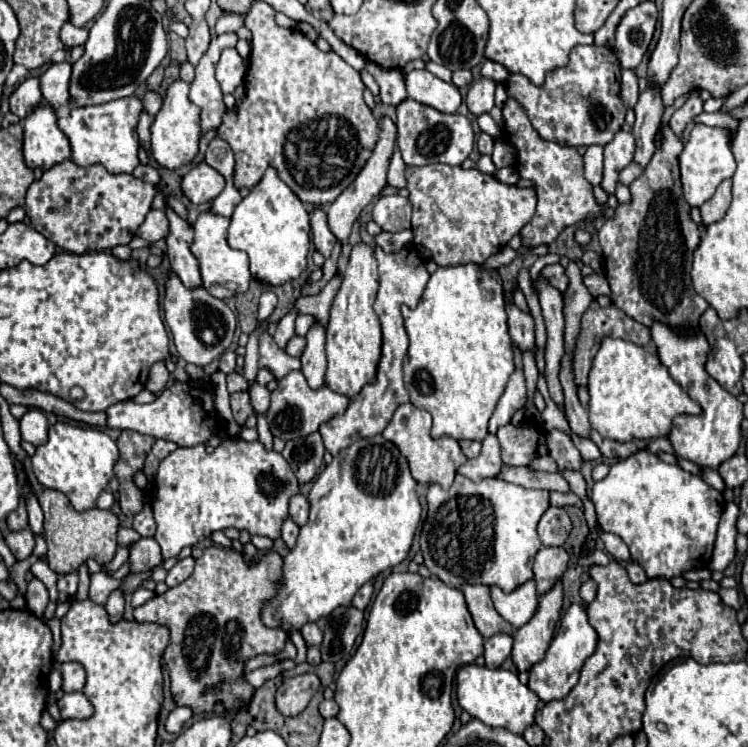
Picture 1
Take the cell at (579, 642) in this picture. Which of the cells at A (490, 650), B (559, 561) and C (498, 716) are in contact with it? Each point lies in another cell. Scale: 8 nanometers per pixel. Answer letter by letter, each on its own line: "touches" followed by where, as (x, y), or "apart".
A: apart
B: apart
C: touches (534, 692)

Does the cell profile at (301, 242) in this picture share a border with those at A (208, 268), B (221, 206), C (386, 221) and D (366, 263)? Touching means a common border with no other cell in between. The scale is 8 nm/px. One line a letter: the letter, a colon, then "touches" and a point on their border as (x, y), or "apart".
A: touches (238, 249)
B: touches (235, 207)
C: apart
D: apart

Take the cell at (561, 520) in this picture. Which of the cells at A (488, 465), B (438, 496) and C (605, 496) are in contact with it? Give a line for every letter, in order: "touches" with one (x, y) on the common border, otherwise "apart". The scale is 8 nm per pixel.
A: apart
B: touches (537, 525)
C: apart

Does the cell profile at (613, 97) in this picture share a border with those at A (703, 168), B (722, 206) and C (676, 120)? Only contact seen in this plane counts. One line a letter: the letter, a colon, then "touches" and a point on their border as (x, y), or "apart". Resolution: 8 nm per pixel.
A: apart
B: apart
C: apart

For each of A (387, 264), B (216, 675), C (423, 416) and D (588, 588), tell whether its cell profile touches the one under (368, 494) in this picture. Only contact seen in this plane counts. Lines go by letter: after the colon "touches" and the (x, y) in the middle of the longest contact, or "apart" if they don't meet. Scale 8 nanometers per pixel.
A: touches (357, 440)
B: touches (271, 599)
C: touches (403, 456)
D: apart

